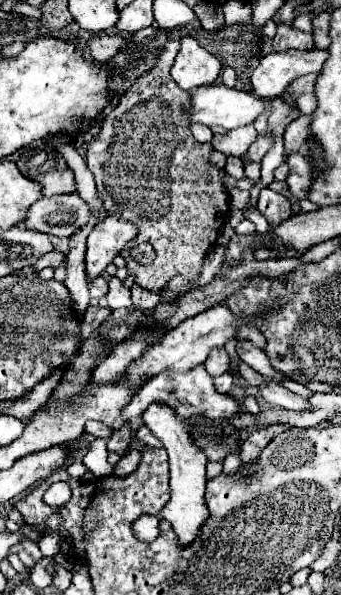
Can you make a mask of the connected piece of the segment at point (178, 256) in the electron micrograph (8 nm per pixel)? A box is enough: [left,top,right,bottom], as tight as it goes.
[86,39,228,293]

